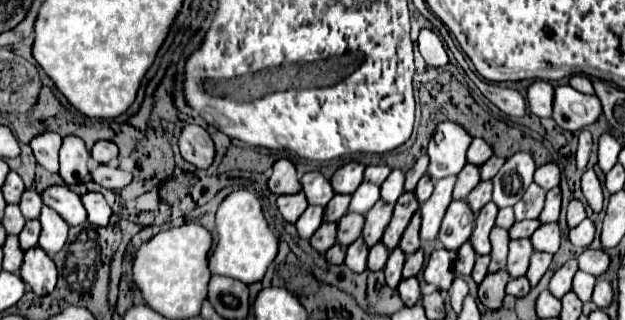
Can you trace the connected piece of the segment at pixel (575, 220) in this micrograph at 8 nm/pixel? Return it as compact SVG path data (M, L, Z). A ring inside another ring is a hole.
M572 198L572 200L570 200L570 204L568 204L568 210L566 210L568 226L570 226L570 228L574 228L574 226L578 226L584 218L586 218L586 212L584 212L582 202L580 202L580 200L576 200L576 198Z

